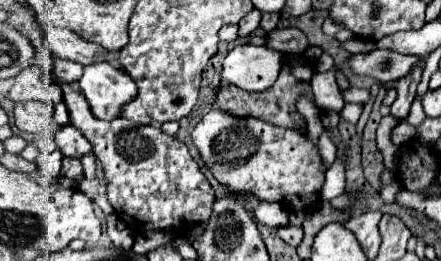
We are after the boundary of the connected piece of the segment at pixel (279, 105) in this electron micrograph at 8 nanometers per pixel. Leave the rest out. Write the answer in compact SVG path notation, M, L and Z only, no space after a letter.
M287 55L283 71L279 73L279 79L275 81L275 85L263 93L245 93L245 91L237 91L237 87L219 87L217 91L217 101L215 105L219 109L225 109L227 113L233 115L243 115L243 117L259 117L263 121L269 121L273 125L279 127L295 127L299 129L303 123L303 117L299 115L297 107L295 107L295 99L299 93L311 93L311 85L309 83L299 83L293 75L291 75L291 57Z

